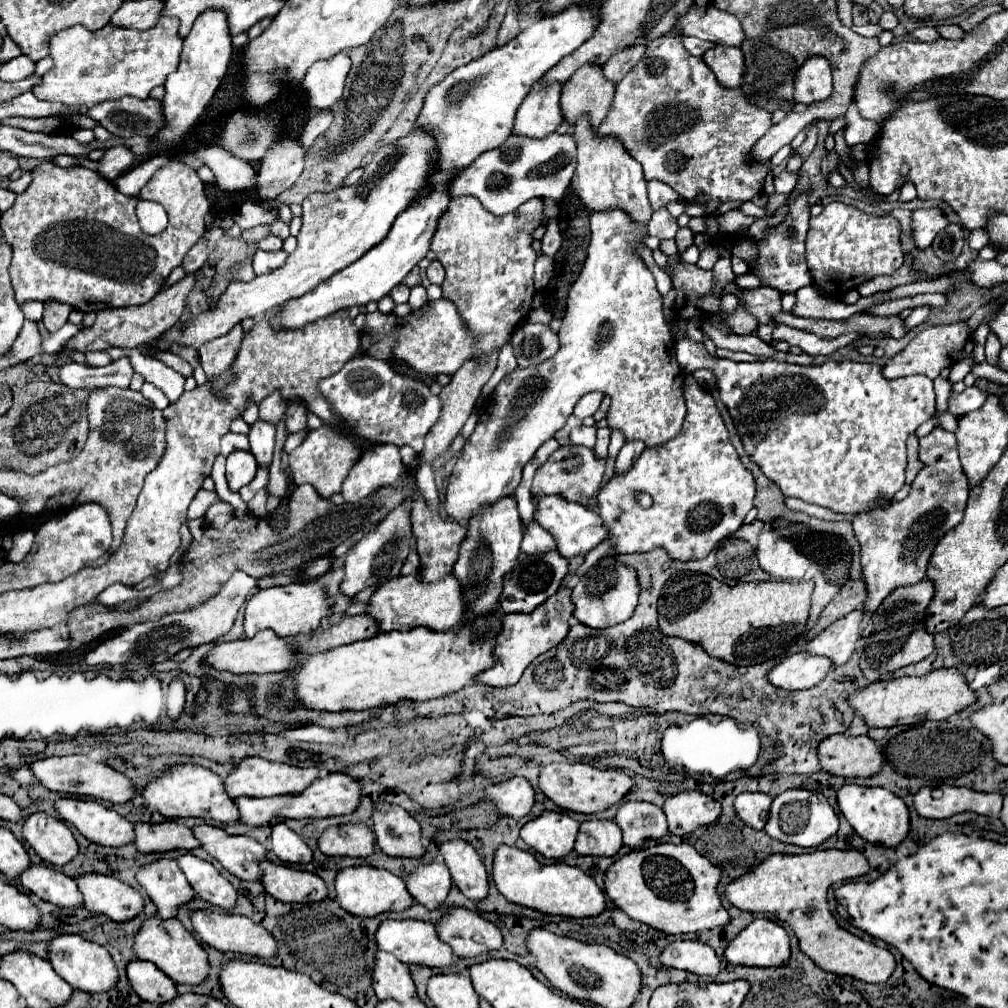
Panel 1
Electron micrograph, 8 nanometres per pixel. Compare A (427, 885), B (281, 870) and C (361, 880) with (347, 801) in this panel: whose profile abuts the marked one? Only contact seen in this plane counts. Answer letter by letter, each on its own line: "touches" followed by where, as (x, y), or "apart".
A: apart
B: apart
C: apart

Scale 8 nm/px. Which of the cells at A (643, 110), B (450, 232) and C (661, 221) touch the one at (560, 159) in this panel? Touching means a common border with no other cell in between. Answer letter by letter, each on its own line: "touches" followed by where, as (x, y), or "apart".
A: apart
B: touches (494, 212)
C: apart

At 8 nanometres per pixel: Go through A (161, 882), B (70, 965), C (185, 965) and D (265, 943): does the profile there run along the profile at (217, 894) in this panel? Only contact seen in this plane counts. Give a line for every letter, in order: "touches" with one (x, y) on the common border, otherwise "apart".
A: touches (186, 878)
B: apart
C: apart
D: touches (224, 910)

